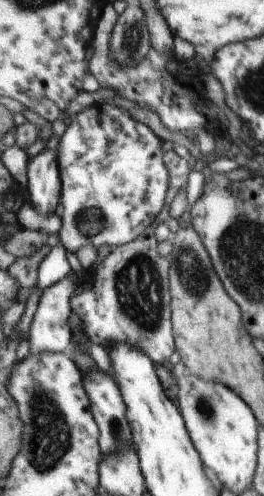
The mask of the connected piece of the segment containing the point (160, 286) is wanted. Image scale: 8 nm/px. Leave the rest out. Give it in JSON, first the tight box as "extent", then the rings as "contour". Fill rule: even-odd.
{"extent":[71,149,196,364],"contour":[[[172,149],[163,152],[163,162],[169,172],[169,190],[165,196],[165,208],[157,216],[156,221],[139,238],[127,245],[103,246],[97,244],[96,273],[92,287],[73,295],[71,299],[72,309],[80,317],[84,332],[90,341],[99,344],[106,350],[119,341],[131,343],[133,346],[144,350],[157,364],[165,363],[171,358],[171,354],[177,350],[171,322],[171,289],[170,289],[170,260],[159,254],[159,242],[155,238],[155,226],[165,220],[170,220],[169,205],[177,192],[187,186],[189,176],[196,170],[190,170],[185,158],[179,156]],[[151,274],[151,282],[148,283],[148,275]],[[139,280],[139,281],[138,281]],[[137,281],[136,290],[143,289],[144,295],[126,293],[121,295],[119,284],[121,282]]]}

